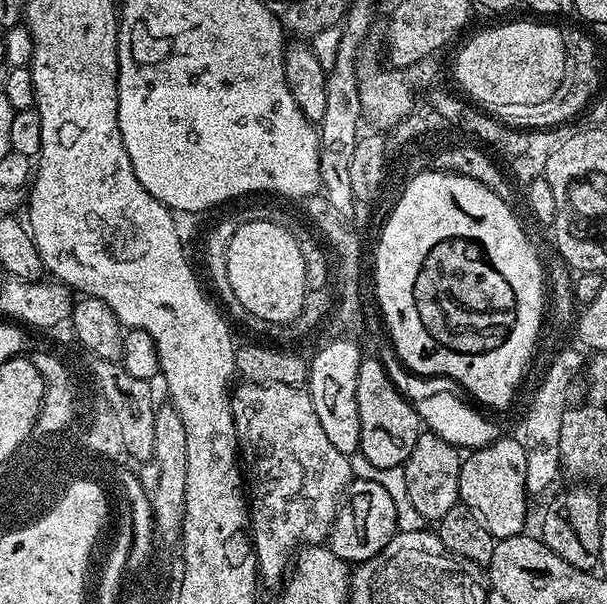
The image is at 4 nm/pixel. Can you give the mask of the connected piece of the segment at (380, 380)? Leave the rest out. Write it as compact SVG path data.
M377 356L363 357L356 376L356 402L360 408L360 453L376 468L401 466L408 460L420 433L420 419L411 399L392 384Z

